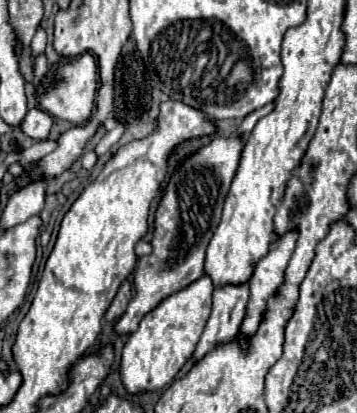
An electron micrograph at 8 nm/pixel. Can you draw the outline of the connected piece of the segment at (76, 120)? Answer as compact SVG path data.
M82 53L70 63L60 63L56 69L56 81L52 81L42 93L38 93L38 103L52 117L64 119L72 125L84 125L94 109L94 99L98 91L98 65L92 53Z

